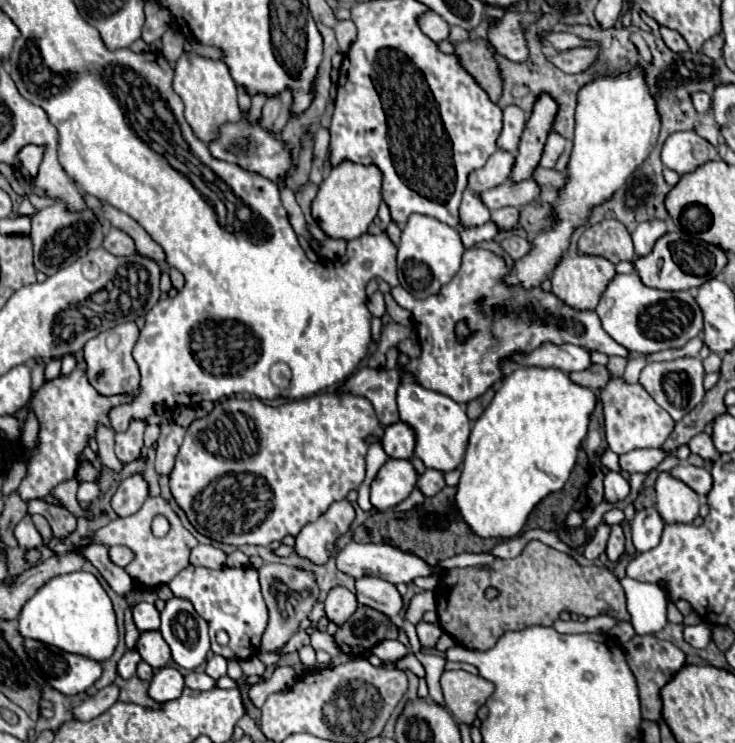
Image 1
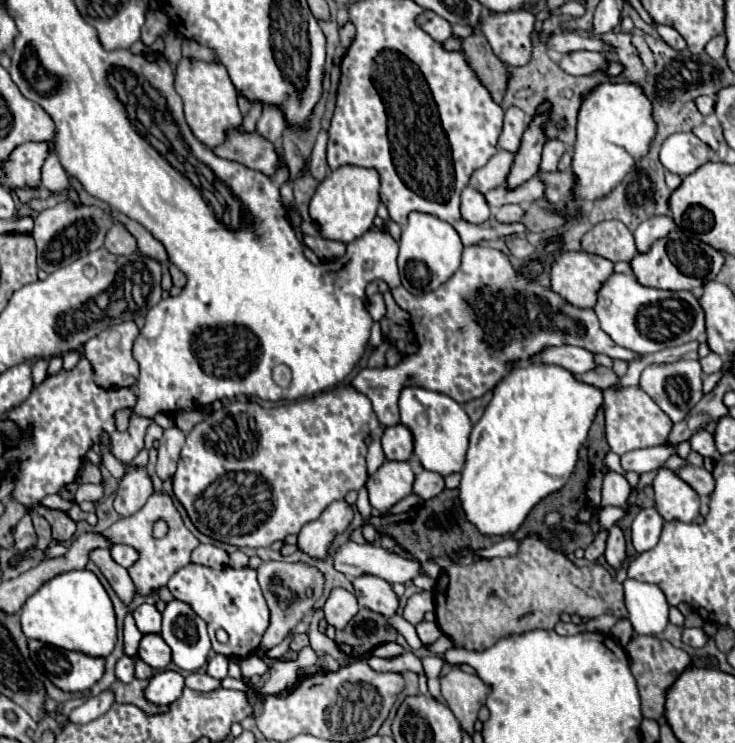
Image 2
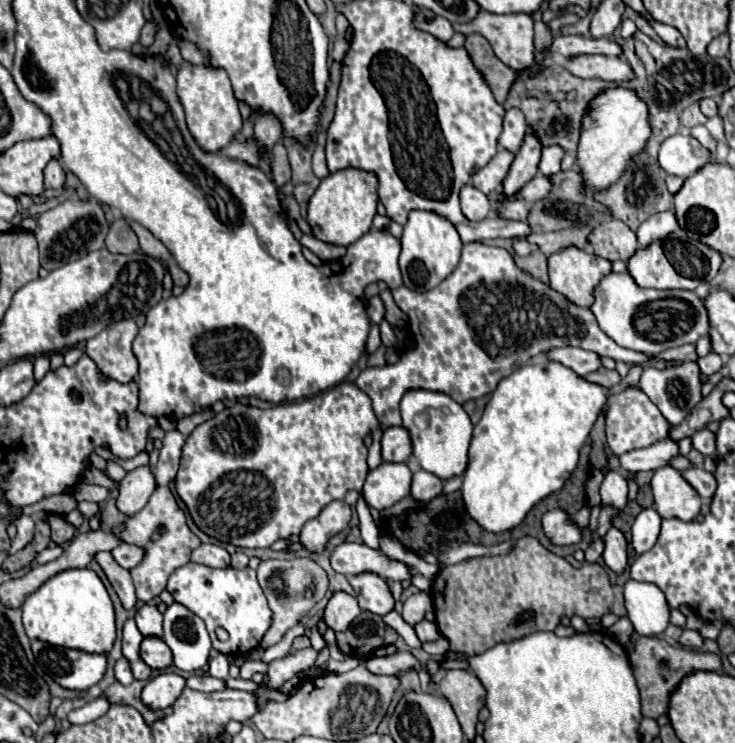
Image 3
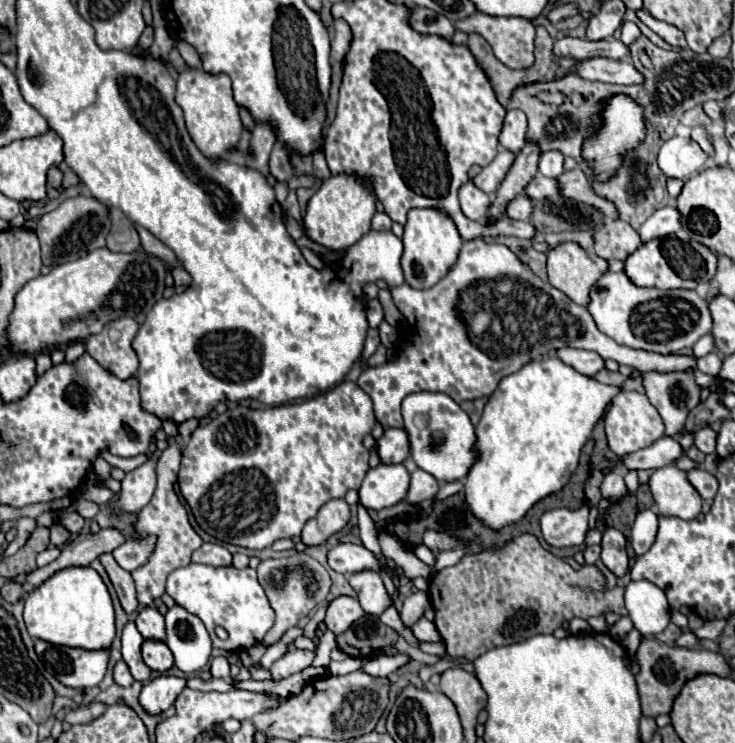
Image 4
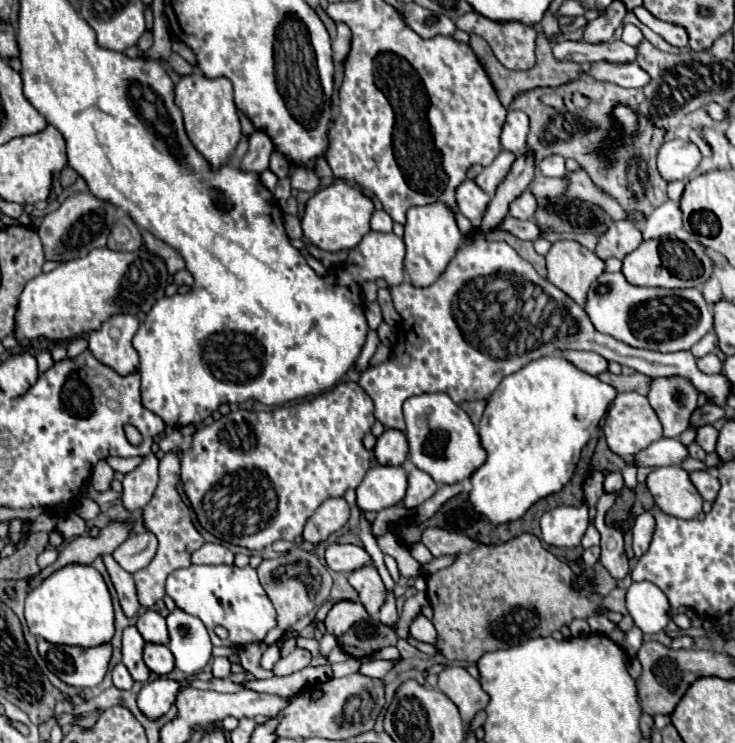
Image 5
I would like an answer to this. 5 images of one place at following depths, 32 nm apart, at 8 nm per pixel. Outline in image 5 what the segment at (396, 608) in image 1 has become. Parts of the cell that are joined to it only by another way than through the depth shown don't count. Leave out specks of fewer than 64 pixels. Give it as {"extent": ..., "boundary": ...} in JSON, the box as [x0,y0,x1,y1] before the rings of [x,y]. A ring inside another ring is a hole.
{"extent":[348,566,386,616],"boundary":[[[364,566],[348,574],[348,582],[356,588],[362,606],[370,616],[376,616],[386,602],[386,588],[374,566]]]}

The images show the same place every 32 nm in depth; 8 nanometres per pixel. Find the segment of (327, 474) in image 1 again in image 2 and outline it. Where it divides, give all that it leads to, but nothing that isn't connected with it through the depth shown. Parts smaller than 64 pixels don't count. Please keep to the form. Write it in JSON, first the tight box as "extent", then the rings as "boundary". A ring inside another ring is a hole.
{"extent":[172,384,378,548],"boundary":[[[348,384],[274,408],[262,408],[258,402],[234,402],[214,410],[186,434],[178,468],[172,476],[172,490],[202,534],[238,548],[270,546],[288,534],[298,534],[328,504],[344,500],[350,490],[360,490],[366,484],[364,440],[378,426],[370,400]]]}

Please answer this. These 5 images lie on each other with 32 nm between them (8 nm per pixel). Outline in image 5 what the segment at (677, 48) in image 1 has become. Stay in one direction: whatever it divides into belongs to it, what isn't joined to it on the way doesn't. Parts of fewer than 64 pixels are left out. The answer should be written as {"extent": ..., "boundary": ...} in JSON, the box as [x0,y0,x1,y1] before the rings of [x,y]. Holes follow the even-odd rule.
{"extent":[634,8,688,48],"boundary":[[[634,8],[634,14],[638,16],[638,20],[642,24],[646,24],[650,30],[654,30],[658,36],[662,36],[668,44],[676,46],[676,48],[686,48],[688,46],[688,34],[684,28],[676,26],[676,24],[668,24],[662,20],[656,20],[646,8]]]}

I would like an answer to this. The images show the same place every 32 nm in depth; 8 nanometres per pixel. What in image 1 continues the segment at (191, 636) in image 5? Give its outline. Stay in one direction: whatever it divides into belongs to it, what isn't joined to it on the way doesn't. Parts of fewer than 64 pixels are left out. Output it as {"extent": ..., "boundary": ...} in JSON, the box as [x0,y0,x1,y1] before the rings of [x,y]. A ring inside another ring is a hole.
{"extent":[160,596,210,670],"boundary":[[[172,596],[160,614],[160,632],[172,650],[172,660],[188,670],[206,662],[210,650],[208,624],[190,600]]]}

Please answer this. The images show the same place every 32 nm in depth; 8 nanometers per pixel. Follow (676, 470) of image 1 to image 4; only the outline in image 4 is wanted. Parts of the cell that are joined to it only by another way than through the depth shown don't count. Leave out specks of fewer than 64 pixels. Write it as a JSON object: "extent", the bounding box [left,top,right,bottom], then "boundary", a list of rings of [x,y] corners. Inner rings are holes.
{"extent":[686,468,718,500],"boundary":[[[694,468],[694,470],[688,470],[686,472],[686,478],[688,482],[698,490],[698,494],[704,498],[704,500],[712,500],[716,496],[716,488],[718,488],[718,482],[716,478],[702,470],[702,468]]]}

